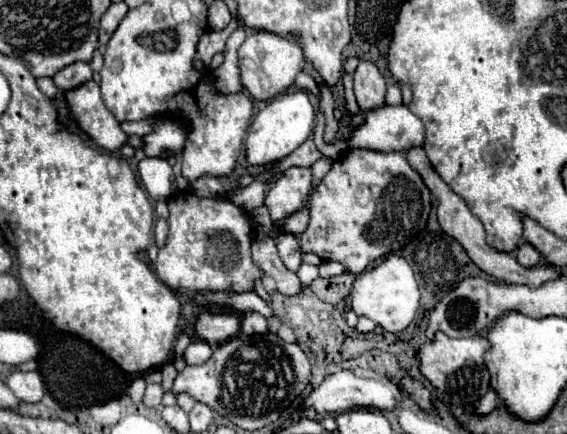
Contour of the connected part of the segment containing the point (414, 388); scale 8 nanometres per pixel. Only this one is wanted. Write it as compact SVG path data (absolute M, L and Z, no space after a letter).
M404 375L404 377L402 377L402 389L414 399L414 403L416 403L422 411L426 411L426 413L436 413L436 407L434 407L432 401L430 401L430 389L424 387L420 381L416 381L416 379Z

